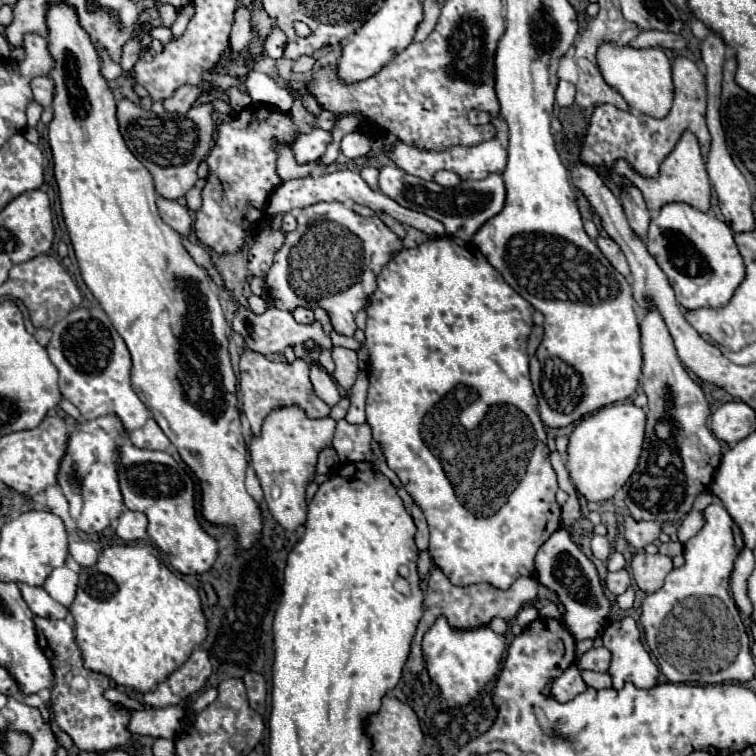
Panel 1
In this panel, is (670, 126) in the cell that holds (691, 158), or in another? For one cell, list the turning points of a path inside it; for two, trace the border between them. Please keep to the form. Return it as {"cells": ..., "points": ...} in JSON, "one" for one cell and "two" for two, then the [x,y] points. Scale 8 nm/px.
{"cells":"two","points":[[610,171],[618,158],[625,158],[640,174],[656,177],[661,163],[676,147],[682,134],[687,131],[694,134],[698,139],[705,163]]}

